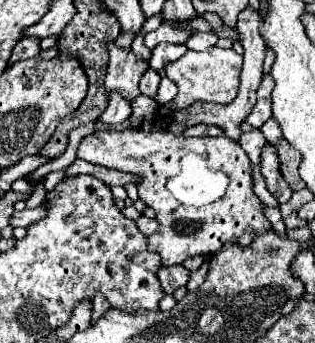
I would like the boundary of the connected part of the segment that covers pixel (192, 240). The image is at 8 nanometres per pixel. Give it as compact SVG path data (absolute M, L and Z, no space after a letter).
M124 131L124 133L92 133L78 147L78 159L92 165L136 173L142 177L138 185L140 199L156 211L160 229L148 237L148 249L160 255L162 267L180 265L194 255L216 255L224 243L234 241L250 245L252 239L270 229L270 221L262 213L262 203L252 191L250 159L244 149L228 139L220 137L184 137L170 131Z

